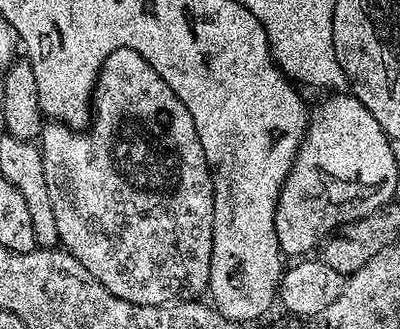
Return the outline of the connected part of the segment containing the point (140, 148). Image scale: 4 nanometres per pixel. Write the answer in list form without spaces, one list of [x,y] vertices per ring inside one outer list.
[[[119,48],[104,59],[100,66],[100,76],[94,81],[94,119],[86,130],[73,130],[64,124],[48,122],[40,129],[38,143],[46,186],[50,192],[50,206],[54,208],[54,223],[58,226],[63,251],[78,258],[78,262],[82,262],[82,266],[86,266],[86,270],[90,270],[96,281],[110,290],[110,294],[135,304],[171,304],[181,293],[188,298],[200,298],[208,292],[214,230],[212,174],[208,170],[206,154],[202,154],[202,142],[198,142],[198,130],[194,130],[194,118],[190,118],[190,110],[186,110],[178,94],[166,86],[164,79],[148,65],[142,54],[129,48]]]

